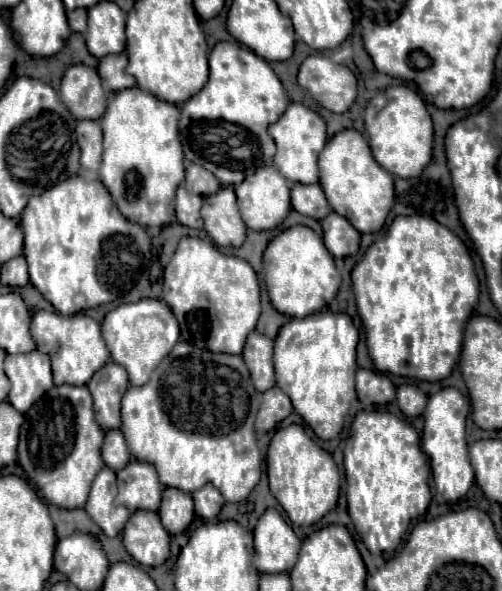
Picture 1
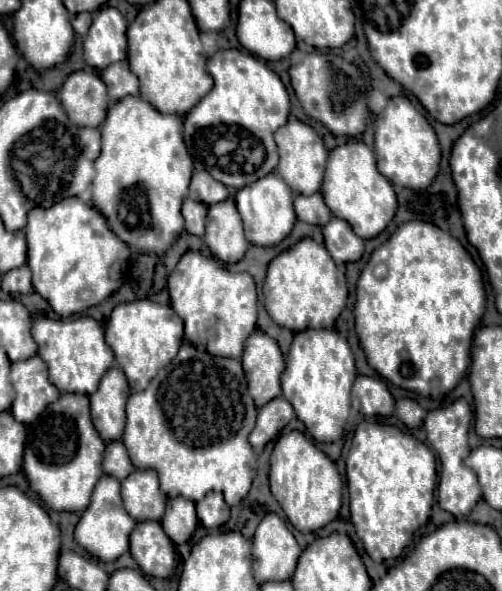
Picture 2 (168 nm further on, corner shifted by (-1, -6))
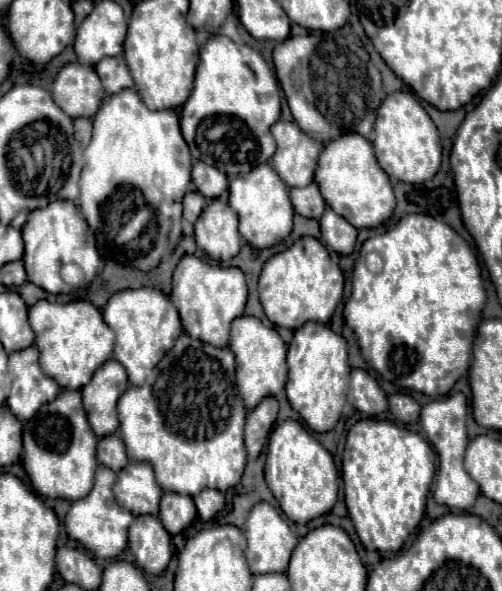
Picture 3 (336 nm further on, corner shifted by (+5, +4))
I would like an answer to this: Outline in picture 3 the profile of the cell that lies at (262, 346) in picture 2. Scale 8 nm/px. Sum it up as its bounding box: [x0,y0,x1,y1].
[229,314,287,410]

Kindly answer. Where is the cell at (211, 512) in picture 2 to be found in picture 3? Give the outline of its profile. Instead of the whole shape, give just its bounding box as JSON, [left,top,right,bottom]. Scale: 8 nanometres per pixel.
[193,488,225,522]

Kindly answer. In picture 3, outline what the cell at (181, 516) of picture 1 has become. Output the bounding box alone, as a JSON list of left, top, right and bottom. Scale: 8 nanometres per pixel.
[159,492,197,536]

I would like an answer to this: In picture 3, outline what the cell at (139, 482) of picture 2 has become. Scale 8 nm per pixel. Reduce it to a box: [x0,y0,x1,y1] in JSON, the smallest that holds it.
[113,462,163,516]

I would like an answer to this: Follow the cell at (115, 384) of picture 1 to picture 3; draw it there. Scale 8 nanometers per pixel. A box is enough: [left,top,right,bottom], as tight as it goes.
[81,360,127,438]

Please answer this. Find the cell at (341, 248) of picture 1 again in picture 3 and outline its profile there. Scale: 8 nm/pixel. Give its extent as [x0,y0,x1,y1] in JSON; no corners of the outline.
[320,208,357,254]

